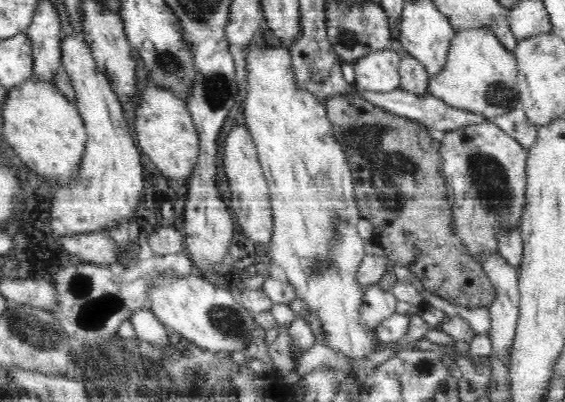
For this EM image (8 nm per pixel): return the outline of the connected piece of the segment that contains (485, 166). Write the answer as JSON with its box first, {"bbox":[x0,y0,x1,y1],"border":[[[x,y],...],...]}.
{"bbox":[439,121,528,263],"border":[[[494,121],[468,123],[446,131],[439,141],[442,175],[453,192],[452,216],[458,236],[481,263],[481,253],[496,250],[494,228],[514,228],[520,223],[526,196],[528,149],[507,135]]]}

